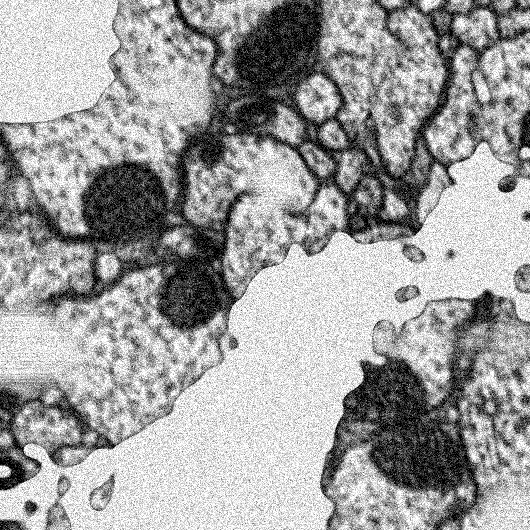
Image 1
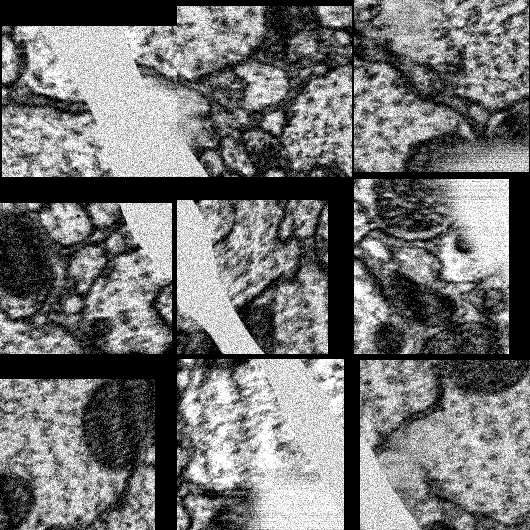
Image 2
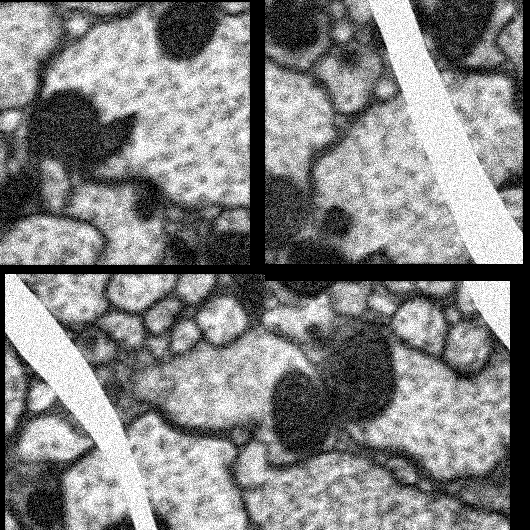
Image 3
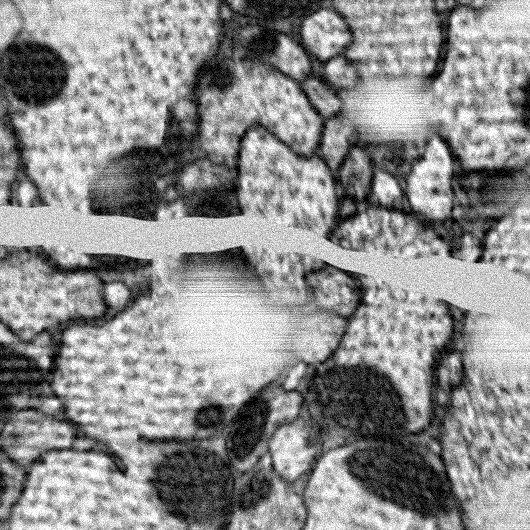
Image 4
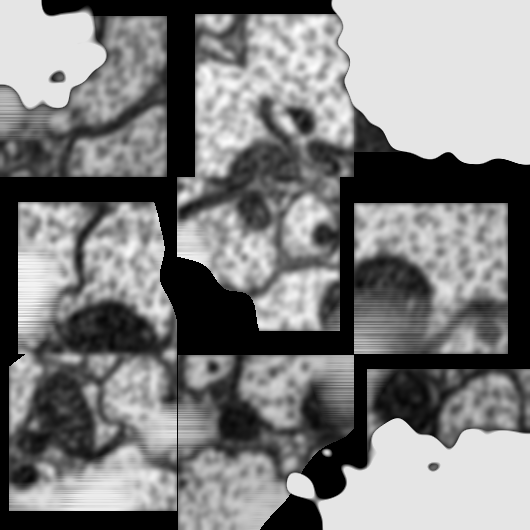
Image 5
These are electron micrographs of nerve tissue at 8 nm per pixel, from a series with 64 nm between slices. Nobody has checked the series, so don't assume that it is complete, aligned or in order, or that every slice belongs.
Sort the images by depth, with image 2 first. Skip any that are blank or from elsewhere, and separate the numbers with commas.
2, 5, 3, 4, 1

